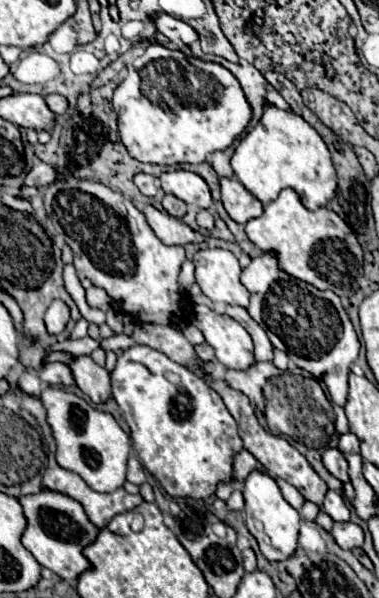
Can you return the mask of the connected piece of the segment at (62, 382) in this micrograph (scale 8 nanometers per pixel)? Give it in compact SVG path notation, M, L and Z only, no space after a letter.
M59 362L47 364L47 368L39 372L39 378L47 386L75 386L71 368L67 364L59 364Z

